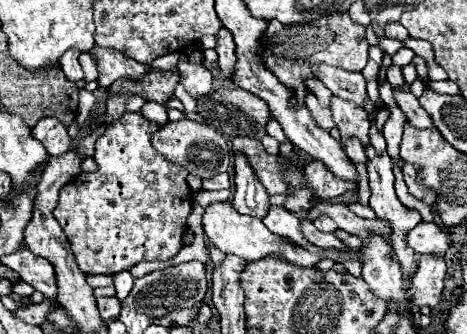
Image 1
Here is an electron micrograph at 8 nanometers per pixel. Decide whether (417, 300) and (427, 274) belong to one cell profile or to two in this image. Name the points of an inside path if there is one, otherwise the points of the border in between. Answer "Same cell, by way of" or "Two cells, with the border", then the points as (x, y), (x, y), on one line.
Same cell, by way of (429, 288)

